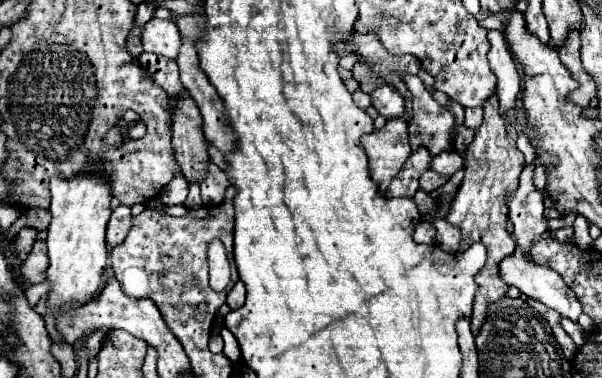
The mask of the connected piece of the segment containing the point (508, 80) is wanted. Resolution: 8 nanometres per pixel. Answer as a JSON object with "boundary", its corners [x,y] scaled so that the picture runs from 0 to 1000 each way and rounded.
{"boundary":[[[811,79],[811,111],[814,111],[811,159],[827,206],[824,249],[831,259],[831,291],[844,296],[847,286],[854,286],[857,259],[864,249],[864,196],[837,106],[837,90],[831,79]]]}

